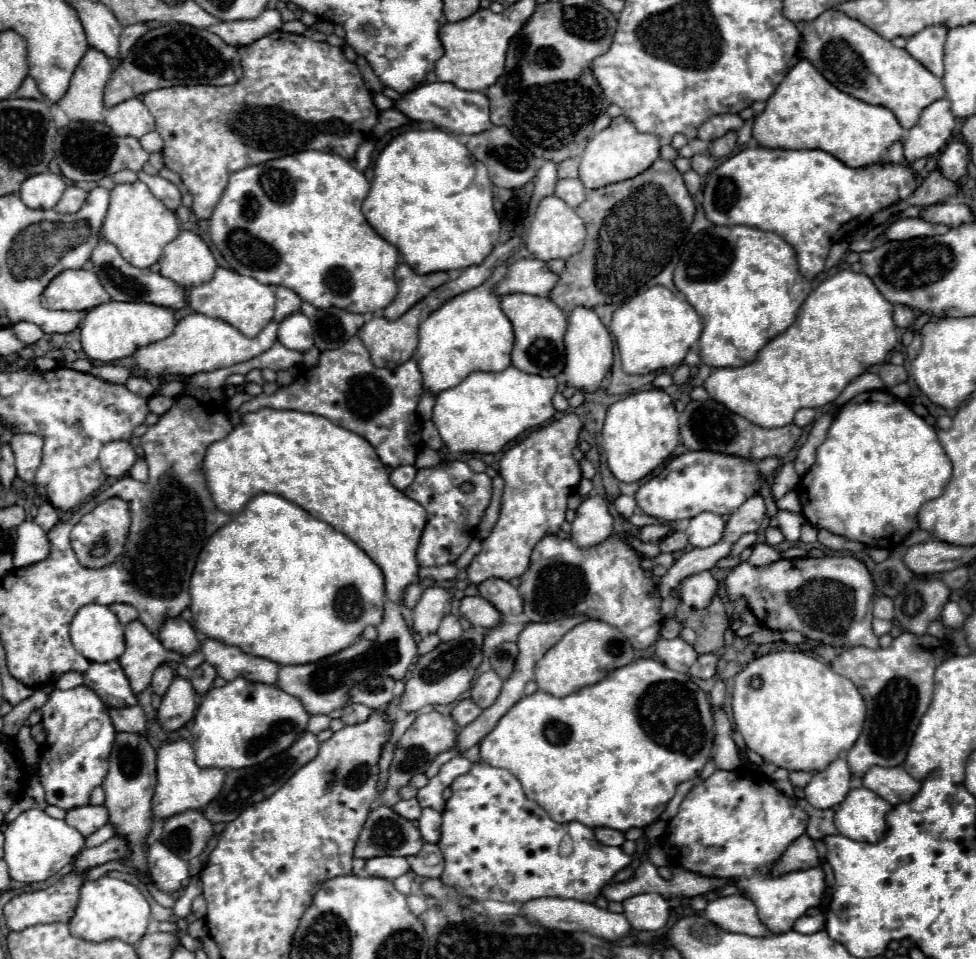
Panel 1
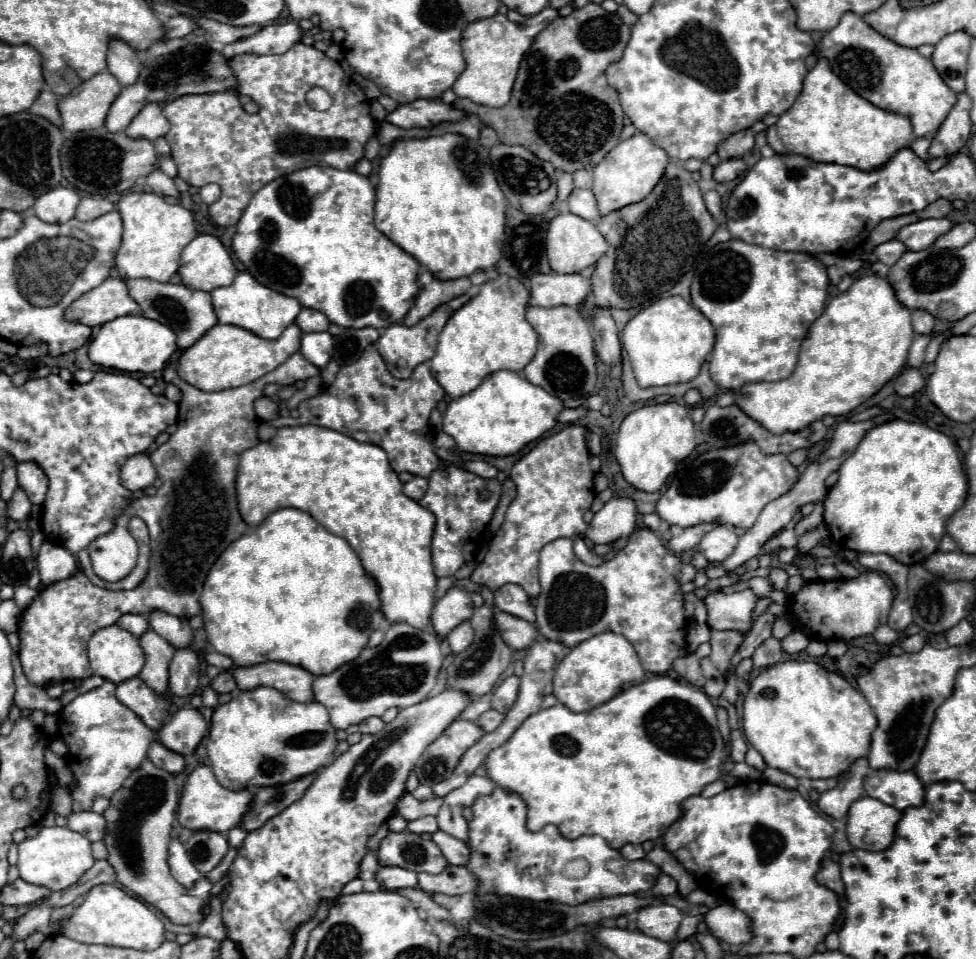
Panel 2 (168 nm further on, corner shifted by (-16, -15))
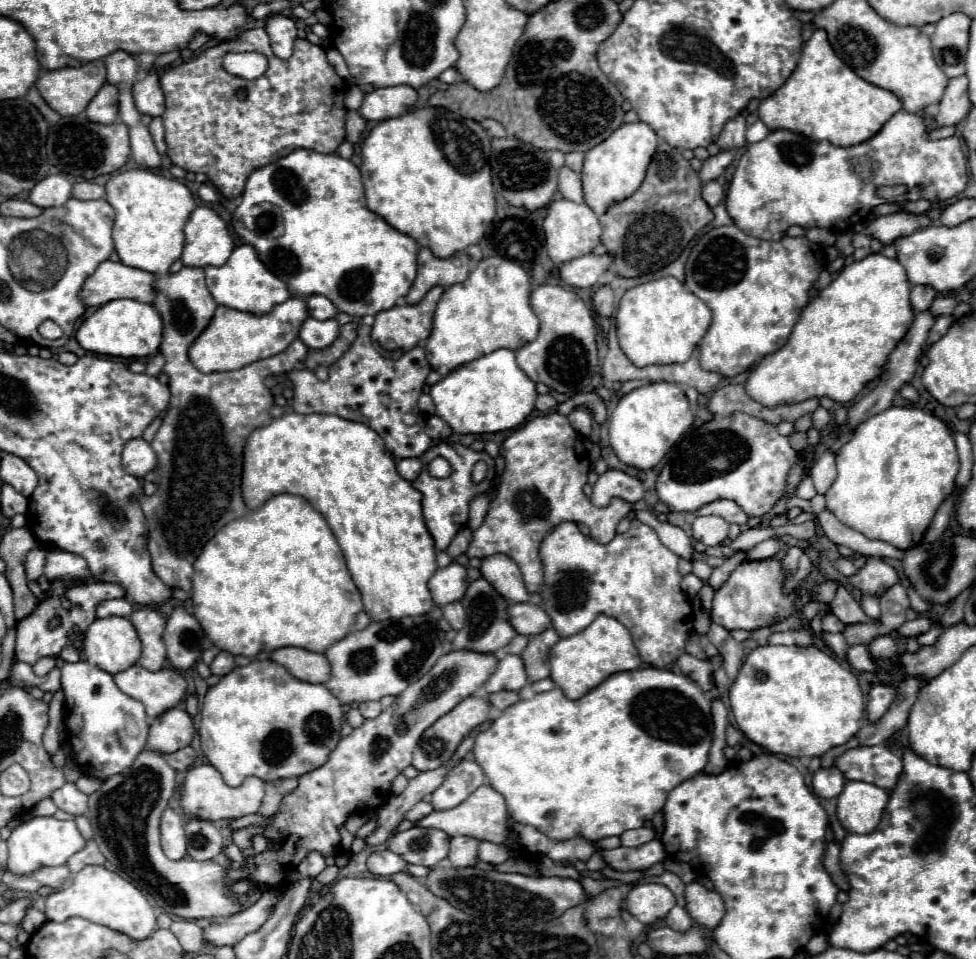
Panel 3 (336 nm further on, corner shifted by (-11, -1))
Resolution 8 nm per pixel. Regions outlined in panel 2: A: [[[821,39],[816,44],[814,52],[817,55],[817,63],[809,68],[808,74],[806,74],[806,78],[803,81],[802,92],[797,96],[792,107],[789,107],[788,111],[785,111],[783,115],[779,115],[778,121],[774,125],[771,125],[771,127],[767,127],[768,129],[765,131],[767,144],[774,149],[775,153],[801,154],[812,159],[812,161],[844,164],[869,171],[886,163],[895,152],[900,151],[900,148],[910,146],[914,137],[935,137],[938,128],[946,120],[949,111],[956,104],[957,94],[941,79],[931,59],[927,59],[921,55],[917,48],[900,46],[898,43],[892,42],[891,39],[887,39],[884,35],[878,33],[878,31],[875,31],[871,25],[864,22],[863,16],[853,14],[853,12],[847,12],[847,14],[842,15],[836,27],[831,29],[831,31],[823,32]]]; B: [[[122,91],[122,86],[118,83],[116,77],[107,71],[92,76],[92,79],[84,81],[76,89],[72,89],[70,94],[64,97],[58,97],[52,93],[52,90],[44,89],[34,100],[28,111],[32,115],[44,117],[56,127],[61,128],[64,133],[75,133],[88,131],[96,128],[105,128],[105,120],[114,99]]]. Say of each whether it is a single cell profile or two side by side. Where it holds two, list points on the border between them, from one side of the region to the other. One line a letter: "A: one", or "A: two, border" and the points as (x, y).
A: two, border (817, 58), (823, 57), (844, 82), (869, 102), (903, 114), (909, 120), (914, 136)
B: two, border (59, 97), (57, 99), (57, 111), (61, 127)

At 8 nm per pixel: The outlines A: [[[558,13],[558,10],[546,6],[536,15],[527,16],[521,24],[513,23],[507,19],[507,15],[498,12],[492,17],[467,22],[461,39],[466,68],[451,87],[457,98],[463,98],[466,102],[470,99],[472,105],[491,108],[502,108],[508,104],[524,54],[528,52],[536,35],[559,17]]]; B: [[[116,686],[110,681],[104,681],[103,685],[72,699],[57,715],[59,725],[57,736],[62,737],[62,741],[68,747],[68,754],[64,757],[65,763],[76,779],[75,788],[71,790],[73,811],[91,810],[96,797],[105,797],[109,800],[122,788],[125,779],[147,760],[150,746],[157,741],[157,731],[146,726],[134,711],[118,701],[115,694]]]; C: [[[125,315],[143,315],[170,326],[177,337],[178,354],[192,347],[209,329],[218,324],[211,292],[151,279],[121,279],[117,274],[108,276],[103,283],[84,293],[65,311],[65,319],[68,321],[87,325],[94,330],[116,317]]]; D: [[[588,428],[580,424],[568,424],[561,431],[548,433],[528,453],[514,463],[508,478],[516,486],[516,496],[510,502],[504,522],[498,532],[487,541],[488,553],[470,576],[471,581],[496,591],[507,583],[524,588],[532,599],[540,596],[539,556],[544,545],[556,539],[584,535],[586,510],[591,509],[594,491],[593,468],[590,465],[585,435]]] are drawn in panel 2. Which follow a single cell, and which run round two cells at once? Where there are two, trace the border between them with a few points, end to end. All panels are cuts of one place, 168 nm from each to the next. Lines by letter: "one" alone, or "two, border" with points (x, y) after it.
A: one
B: one
C: two, border (125, 279), (128, 286), (128, 294), (140, 307), (143, 314)
D: one

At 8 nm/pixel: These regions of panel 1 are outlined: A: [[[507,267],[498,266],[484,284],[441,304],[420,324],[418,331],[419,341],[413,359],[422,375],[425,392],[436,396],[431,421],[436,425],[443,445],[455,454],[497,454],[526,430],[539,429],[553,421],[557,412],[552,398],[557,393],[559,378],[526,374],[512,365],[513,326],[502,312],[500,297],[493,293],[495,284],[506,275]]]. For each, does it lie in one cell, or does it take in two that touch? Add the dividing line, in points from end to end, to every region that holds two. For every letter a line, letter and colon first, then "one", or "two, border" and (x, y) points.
A: two, border (511, 365), (501, 371), (473, 371), (456, 385), (444, 389), (435, 395)

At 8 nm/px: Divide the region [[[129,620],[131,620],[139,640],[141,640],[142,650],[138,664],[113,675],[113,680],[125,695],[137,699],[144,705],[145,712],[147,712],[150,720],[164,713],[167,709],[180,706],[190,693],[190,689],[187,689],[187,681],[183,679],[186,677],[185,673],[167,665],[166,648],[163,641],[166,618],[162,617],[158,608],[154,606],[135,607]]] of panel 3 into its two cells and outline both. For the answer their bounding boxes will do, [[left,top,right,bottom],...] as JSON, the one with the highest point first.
[[129,607,167,671],[113,664,190,720]]

